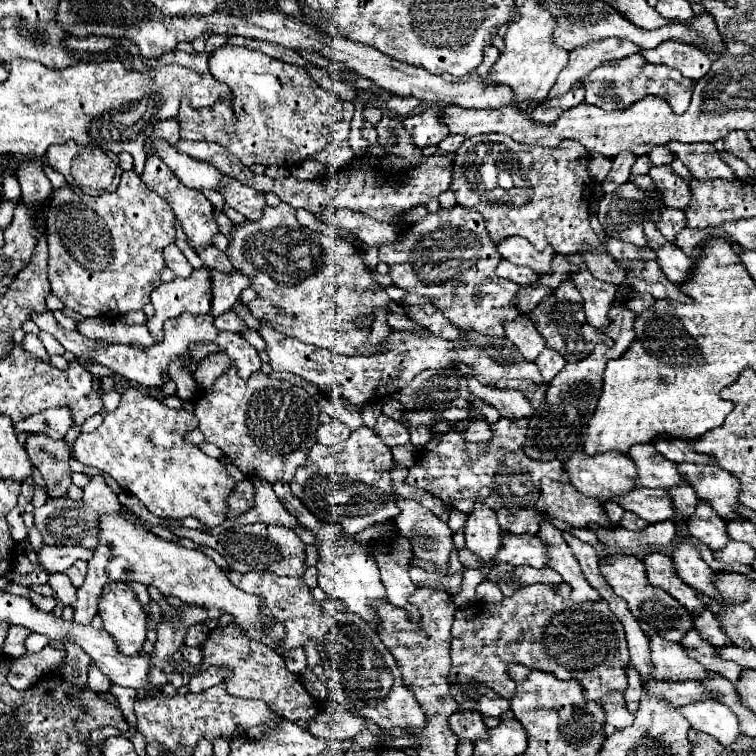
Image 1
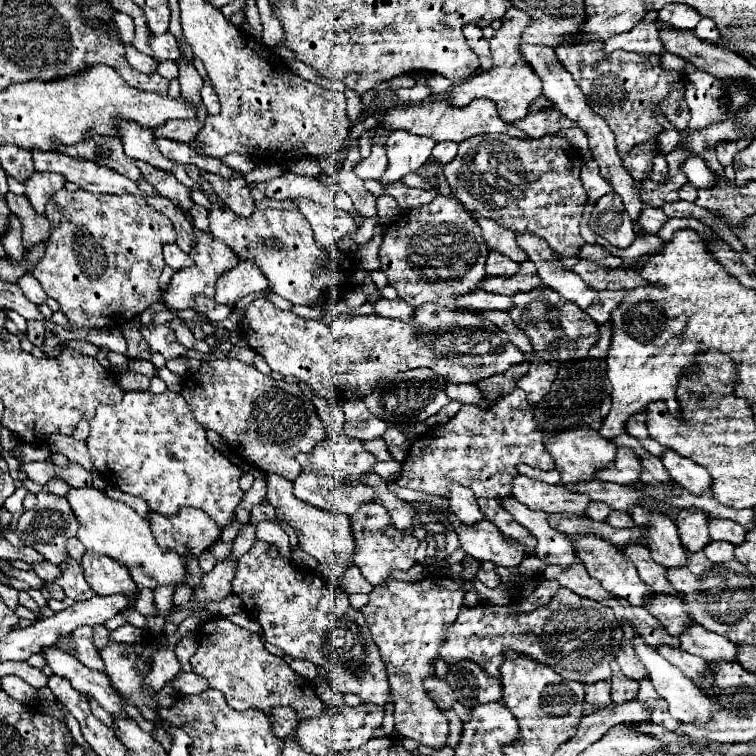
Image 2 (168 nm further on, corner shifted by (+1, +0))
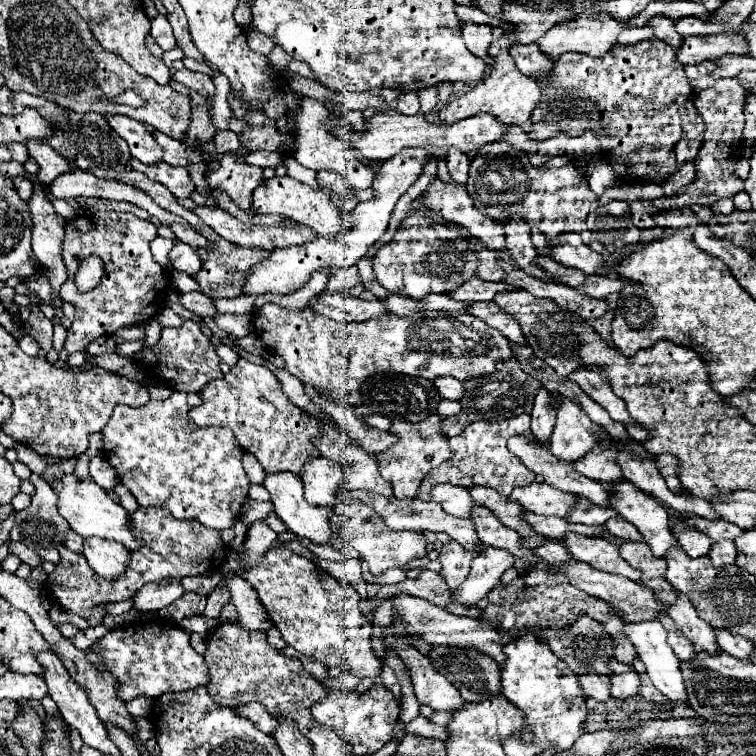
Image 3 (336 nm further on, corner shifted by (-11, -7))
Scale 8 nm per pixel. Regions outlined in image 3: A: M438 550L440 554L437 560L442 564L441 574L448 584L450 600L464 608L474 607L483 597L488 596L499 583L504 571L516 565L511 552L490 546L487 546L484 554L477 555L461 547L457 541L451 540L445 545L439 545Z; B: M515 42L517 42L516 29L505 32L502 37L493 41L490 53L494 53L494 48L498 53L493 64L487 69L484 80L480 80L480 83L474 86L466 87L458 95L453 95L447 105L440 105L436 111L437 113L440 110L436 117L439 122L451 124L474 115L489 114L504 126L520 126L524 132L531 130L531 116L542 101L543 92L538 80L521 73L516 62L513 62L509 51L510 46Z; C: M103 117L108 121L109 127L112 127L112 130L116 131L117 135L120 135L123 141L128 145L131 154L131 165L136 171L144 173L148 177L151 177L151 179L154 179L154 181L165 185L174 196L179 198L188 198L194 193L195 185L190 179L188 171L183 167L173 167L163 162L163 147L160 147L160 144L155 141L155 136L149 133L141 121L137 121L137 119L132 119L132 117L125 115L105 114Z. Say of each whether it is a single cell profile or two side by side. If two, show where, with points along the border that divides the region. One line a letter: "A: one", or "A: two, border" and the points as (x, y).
A: two, border (477, 555), (470, 562), (468, 574), (457, 586), (449, 589)
B: one
C: two, border (131, 158), (136, 158), (148, 164), (162, 162)

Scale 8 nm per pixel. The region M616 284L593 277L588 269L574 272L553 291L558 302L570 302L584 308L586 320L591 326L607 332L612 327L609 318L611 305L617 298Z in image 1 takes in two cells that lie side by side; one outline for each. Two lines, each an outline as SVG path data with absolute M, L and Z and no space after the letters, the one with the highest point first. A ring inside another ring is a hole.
M588 269L574 272L570 279L581 293L586 320L591 326L607 332L608 327L612 327L609 313L612 303L617 298L616 284L594 278Z
M566 279L561 284L558 284L558 288L553 291L553 296L558 302L570 302L571 305L583 306L583 300L581 293L575 287L573 280Z

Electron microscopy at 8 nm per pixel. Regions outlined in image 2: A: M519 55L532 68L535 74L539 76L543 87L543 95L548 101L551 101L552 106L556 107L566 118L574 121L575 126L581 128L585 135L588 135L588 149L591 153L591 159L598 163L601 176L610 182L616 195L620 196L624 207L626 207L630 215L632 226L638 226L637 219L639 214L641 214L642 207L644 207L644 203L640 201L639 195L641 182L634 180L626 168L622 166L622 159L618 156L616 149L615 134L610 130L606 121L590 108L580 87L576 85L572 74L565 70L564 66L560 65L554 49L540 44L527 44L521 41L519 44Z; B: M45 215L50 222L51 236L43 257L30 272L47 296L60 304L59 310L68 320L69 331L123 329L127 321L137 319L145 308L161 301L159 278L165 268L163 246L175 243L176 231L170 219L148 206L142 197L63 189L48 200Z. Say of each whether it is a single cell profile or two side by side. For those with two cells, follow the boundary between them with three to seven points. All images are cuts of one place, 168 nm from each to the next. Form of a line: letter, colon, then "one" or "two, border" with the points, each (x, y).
A: one
B: one

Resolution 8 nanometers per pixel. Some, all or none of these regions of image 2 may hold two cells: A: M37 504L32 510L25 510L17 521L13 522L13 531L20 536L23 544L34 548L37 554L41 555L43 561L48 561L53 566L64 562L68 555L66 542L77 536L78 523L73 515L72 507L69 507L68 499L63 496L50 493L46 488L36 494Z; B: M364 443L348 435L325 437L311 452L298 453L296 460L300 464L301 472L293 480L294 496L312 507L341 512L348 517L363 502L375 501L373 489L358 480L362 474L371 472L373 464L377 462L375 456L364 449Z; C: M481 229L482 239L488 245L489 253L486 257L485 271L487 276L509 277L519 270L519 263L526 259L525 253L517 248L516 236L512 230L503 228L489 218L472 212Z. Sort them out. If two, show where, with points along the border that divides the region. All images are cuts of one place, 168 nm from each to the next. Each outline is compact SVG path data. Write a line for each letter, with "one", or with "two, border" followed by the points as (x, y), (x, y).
A: one
B: one
C: two, border (489, 249), (496, 249), (518, 263)

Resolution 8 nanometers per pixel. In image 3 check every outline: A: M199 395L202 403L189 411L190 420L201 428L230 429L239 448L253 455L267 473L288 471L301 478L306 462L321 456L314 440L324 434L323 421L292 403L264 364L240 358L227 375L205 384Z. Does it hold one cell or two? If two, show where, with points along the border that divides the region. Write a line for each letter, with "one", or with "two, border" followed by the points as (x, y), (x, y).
A: one

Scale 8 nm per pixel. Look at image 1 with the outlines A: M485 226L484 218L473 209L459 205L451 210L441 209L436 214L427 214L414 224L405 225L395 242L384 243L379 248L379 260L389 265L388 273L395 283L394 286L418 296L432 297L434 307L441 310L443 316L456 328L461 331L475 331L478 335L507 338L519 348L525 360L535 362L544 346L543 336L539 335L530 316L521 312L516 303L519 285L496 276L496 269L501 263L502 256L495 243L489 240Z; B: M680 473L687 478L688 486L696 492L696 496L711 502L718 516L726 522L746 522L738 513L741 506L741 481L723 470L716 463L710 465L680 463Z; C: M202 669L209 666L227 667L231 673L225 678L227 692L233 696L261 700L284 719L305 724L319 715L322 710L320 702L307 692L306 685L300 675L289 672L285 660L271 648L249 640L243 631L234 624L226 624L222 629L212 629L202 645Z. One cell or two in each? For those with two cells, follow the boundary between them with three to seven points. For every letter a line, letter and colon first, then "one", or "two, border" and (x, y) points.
A: two, border (524, 315), (507, 322), (503, 326), (506, 337)
B: one
C: one

